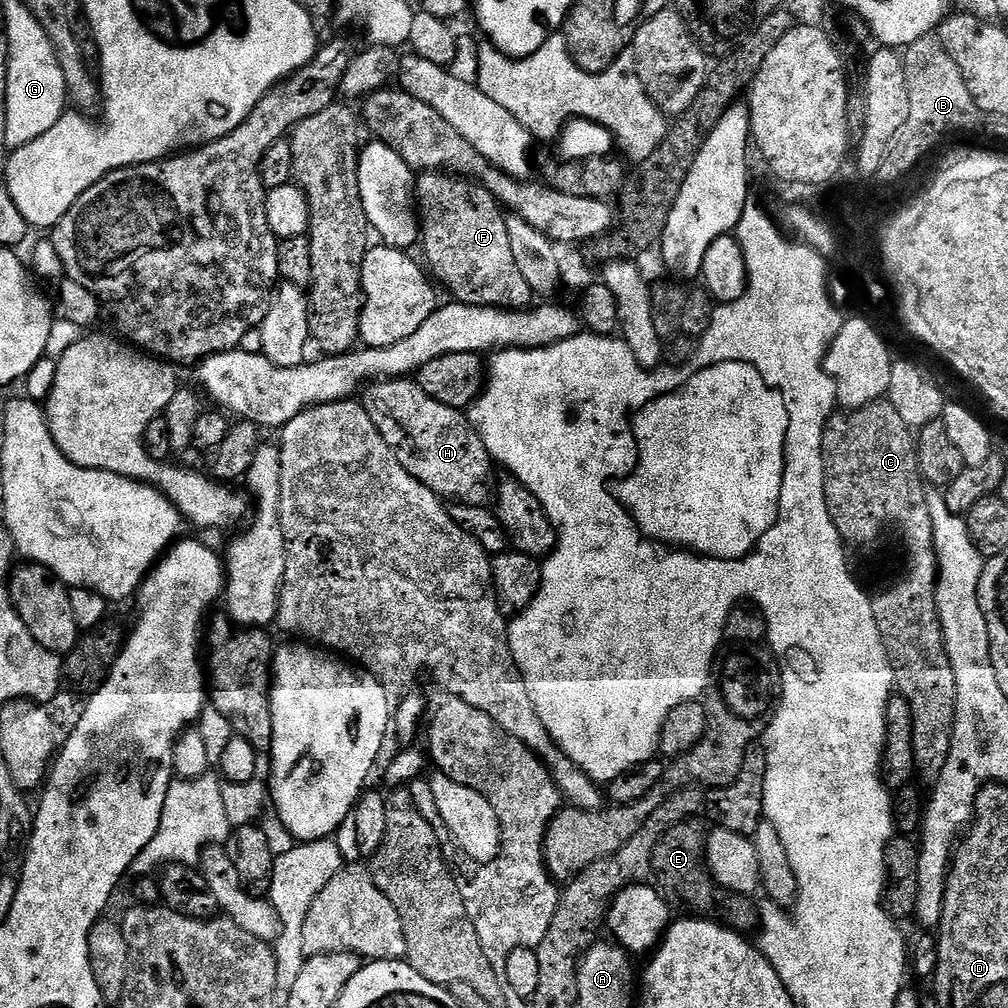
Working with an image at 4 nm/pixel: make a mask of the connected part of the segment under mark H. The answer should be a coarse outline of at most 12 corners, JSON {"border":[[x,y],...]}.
{"border":[[412,378],[363,389],[422,486],[487,505],[494,461],[461,409]]}

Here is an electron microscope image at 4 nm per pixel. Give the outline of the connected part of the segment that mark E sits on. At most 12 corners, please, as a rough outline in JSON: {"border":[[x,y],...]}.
{"border":[[700,818],[666,830],[652,876],[673,905],[752,934],[760,909],[717,884]]}

